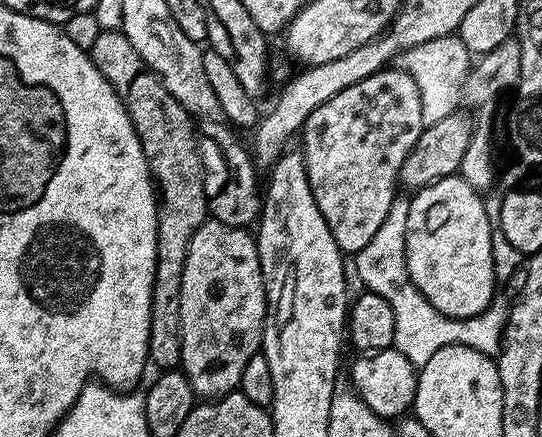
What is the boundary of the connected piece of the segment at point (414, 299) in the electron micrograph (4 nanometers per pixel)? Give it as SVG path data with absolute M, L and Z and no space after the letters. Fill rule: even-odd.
M406 195L395 196L388 215L384 215L384 223L359 253L353 254L352 269L358 272L365 288L371 293L380 295L380 299L388 302L392 307L392 315L396 315L396 335L393 348L400 351L416 367L428 363L440 347L449 345L463 345L472 347L472 351L480 351L485 357L497 358L502 352L502 342L506 332L506 322L510 319L511 298L506 298L502 291L495 292L490 300L490 306L483 313L475 317L445 317L412 283L408 275L406 262L406 228L408 227L408 211L410 210L410 197Z

